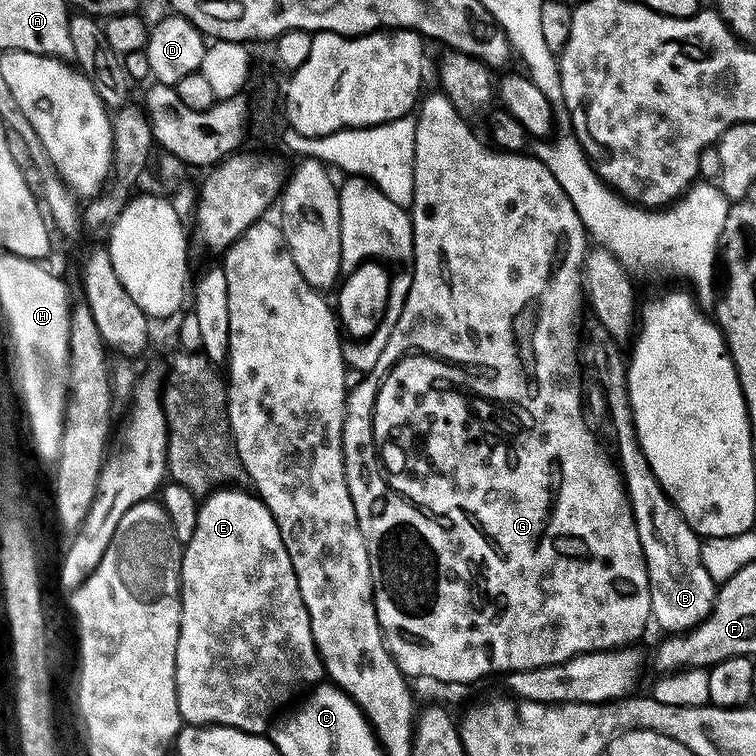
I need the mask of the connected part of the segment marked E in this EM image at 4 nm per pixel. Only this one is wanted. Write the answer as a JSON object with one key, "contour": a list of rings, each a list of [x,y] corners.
{"contour":[[[225,486],[209,492],[199,501],[198,526],[194,526],[194,538],[190,538],[190,542],[183,545],[180,557],[180,633],[176,651],[176,697],[180,719],[185,725],[221,724],[223,728],[264,734],[273,723],[272,715],[283,704],[290,703],[303,688],[308,690],[320,684],[326,673],[314,642],[314,630],[310,630],[310,614],[306,610],[306,602],[302,602],[302,590],[298,590],[298,578],[294,574],[290,554],[286,554],[282,534],[278,534],[278,526],[264,501],[251,491],[248,492],[243,492],[240,486]]]}

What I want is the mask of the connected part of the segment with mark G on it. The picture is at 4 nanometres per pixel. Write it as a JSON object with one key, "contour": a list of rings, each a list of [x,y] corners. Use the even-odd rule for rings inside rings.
{"contour":[[[439,90],[433,92],[433,96],[425,95],[419,101],[418,111],[414,116],[416,192],[412,195],[410,209],[414,238],[410,265],[412,273],[410,290],[406,294],[402,314],[398,322],[394,322],[394,330],[390,338],[386,338],[386,350],[378,354],[378,362],[374,362],[372,369],[363,373],[359,377],[360,381],[356,385],[353,383],[348,389],[344,402],[342,450],[350,498],[358,514],[358,526],[366,542],[366,554],[370,558],[372,601],[376,604],[380,633],[384,636],[384,647],[405,677],[425,676],[428,680],[464,684],[467,680],[480,680],[491,672],[500,672],[499,674],[521,672],[566,662],[570,658],[581,656],[583,652],[602,652],[631,645],[643,634],[644,627],[647,624],[649,626],[652,612],[647,562],[643,558],[642,545],[638,538],[632,503],[628,500],[624,477],[621,475],[617,461],[604,453],[603,446],[596,441],[595,434],[588,429],[588,424],[584,421],[584,418],[586,419],[585,397],[582,395],[582,389],[580,390],[580,376],[576,373],[576,331],[578,333],[581,331],[580,311],[583,308],[585,311],[586,308],[584,257],[590,251],[590,237],[584,230],[582,218],[578,218],[578,210],[574,210],[574,202],[566,198],[566,190],[562,190],[558,178],[554,178],[552,171],[539,158],[532,154],[526,156],[523,151],[497,150],[483,140],[484,145],[472,133],[471,126],[464,124],[465,117],[457,112],[448,97]],[[411,348],[416,352],[429,352],[432,356],[404,356],[392,368],[392,363]],[[487,364],[492,364],[494,368],[518,368],[516,364],[538,364],[538,390],[534,392],[532,398],[530,394],[522,394],[526,398],[522,406],[526,412],[530,412],[526,416],[538,418],[538,430],[498,430],[498,424],[492,418],[494,398],[484,396],[484,384],[476,384],[476,371]],[[412,396],[416,396],[416,400],[428,400],[428,408],[440,408],[440,404],[444,404],[444,408],[452,408],[452,412],[448,412],[448,420],[444,420],[444,428],[436,428],[436,432],[428,428],[428,440],[424,440],[424,428],[416,428],[416,424],[400,424],[400,440],[396,440],[396,424],[388,424],[388,416],[384,416],[384,424],[380,424],[380,408],[374,408],[375,401],[379,404],[392,404],[392,400],[412,400]],[[374,438],[382,438],[384,460],[388,460],[388,468],[392,471],[392,481],[396,483],[396,488],[400,488],[400,492],[408,492],[412,500],[423,502],[430,510],[430,519],[424,520],[424,516],[416,516],[416,512],[412,512],[408,504],[400,504],[400,500],[396,500],[396,496],[392,496],[392,492],[384,488],[384,480],[380,480],[380,472],[376,472],[376,460],[372,460]],[[424,448],[428,448],[432,456],[416,456],[416,452],[424,452]]]}

